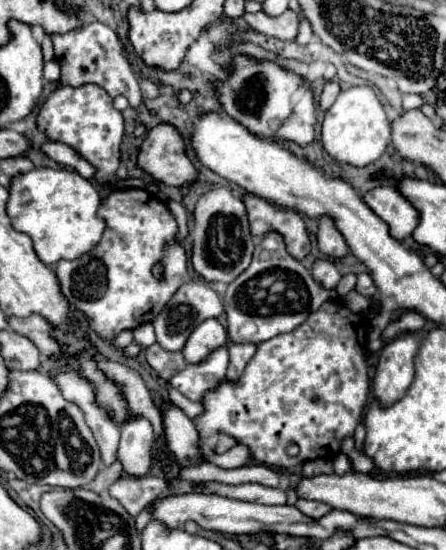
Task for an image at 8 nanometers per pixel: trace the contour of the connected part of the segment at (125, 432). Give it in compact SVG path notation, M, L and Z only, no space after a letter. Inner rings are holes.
M130 417L122 425L122 437L118 445L118 459L124 471L130 475L146 475L156 453L156 441L152 425L146 417Z

